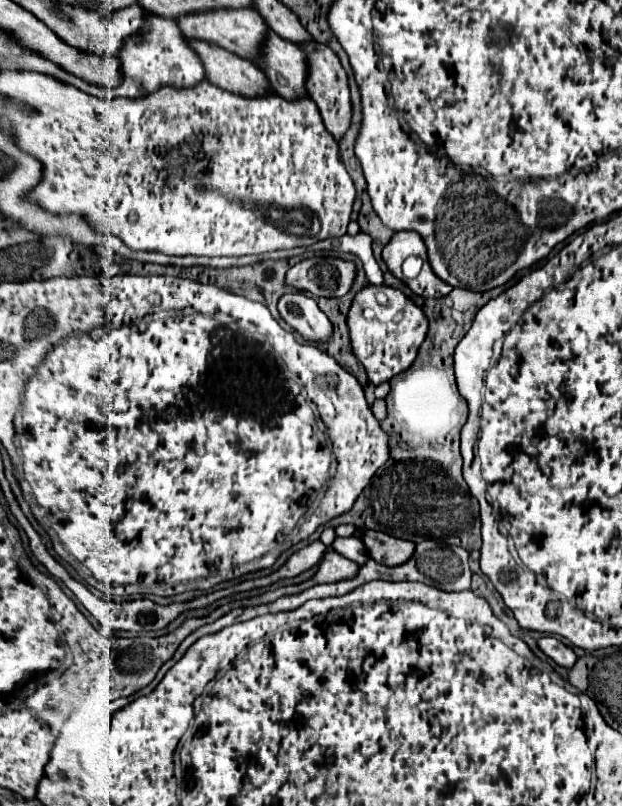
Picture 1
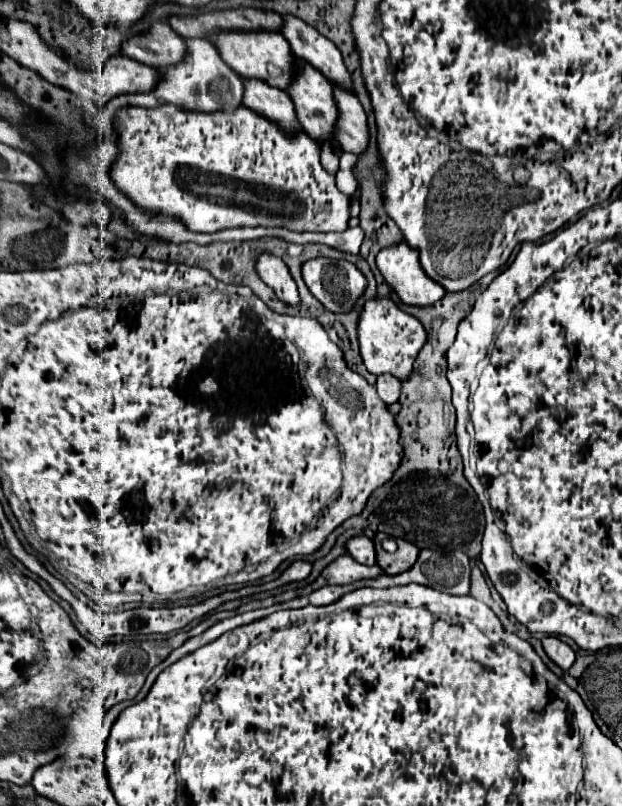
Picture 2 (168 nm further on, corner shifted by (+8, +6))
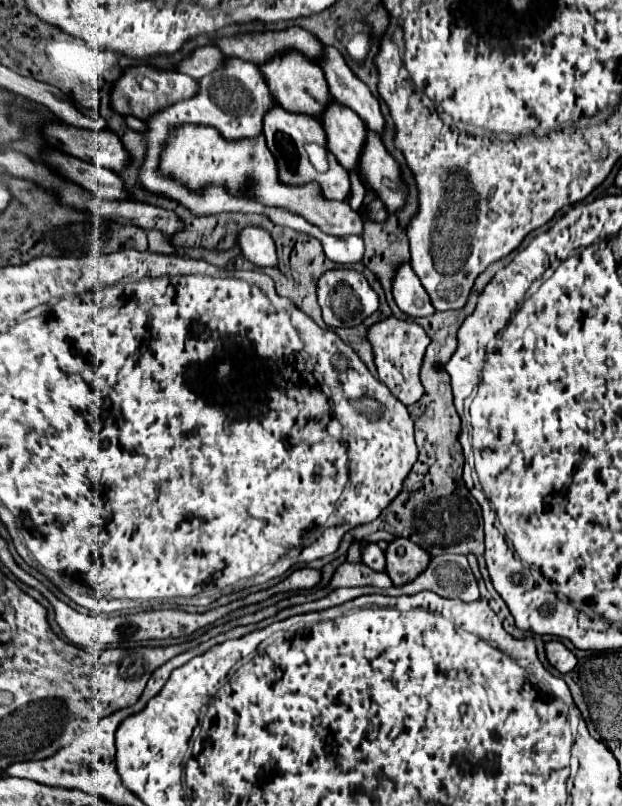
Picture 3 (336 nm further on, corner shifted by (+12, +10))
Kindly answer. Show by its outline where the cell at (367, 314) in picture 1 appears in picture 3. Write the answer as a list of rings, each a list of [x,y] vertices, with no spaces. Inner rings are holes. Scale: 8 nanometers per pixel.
[[[389,315],[369,327],[367,341],[371,343],[375,367],[379,371],[379,379],[391,389],[391,393],[403,405],[413,405],[415,401],[419,401],[423,395],[423,387],[419,381],[419,367],[421,367],[425,347],[429,345],[429,337],[423,331],[423,327],[413,321],[401,321],[393,315]]]

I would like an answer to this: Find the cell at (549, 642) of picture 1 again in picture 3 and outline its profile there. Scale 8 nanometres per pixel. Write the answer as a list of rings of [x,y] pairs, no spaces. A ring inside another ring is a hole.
[[[561,641],[545,643],[545,653],[547,653],[547,661],[561,673],[569,673],[577,665],[575,655]]]

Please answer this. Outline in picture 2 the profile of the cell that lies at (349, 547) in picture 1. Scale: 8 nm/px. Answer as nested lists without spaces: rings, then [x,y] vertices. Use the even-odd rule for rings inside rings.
[[[353,537],[347,543],[347,549],[355,561],[363,565],[375,565],[375,547],[369,537]]]

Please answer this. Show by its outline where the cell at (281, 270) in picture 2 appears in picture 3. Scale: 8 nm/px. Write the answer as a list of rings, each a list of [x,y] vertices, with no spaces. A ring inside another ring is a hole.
[[[259,227],[243,229],[239,237],[241,255],[257,267],[277,267],[277,253],[271,235]]]

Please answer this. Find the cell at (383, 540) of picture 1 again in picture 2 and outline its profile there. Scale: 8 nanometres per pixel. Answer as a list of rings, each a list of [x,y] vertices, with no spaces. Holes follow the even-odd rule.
[[[383,535],[375,537],[375,549],[377,549],[377,565],[387,573],[387,575],[399,575],[403,571],[409,571],[409,567],[413,567],[413,561],[417,561],[419,549],[411,543],[407,543],[405,539],[397,539],[399,549],[395,553],[387,553],[381,547]]]

